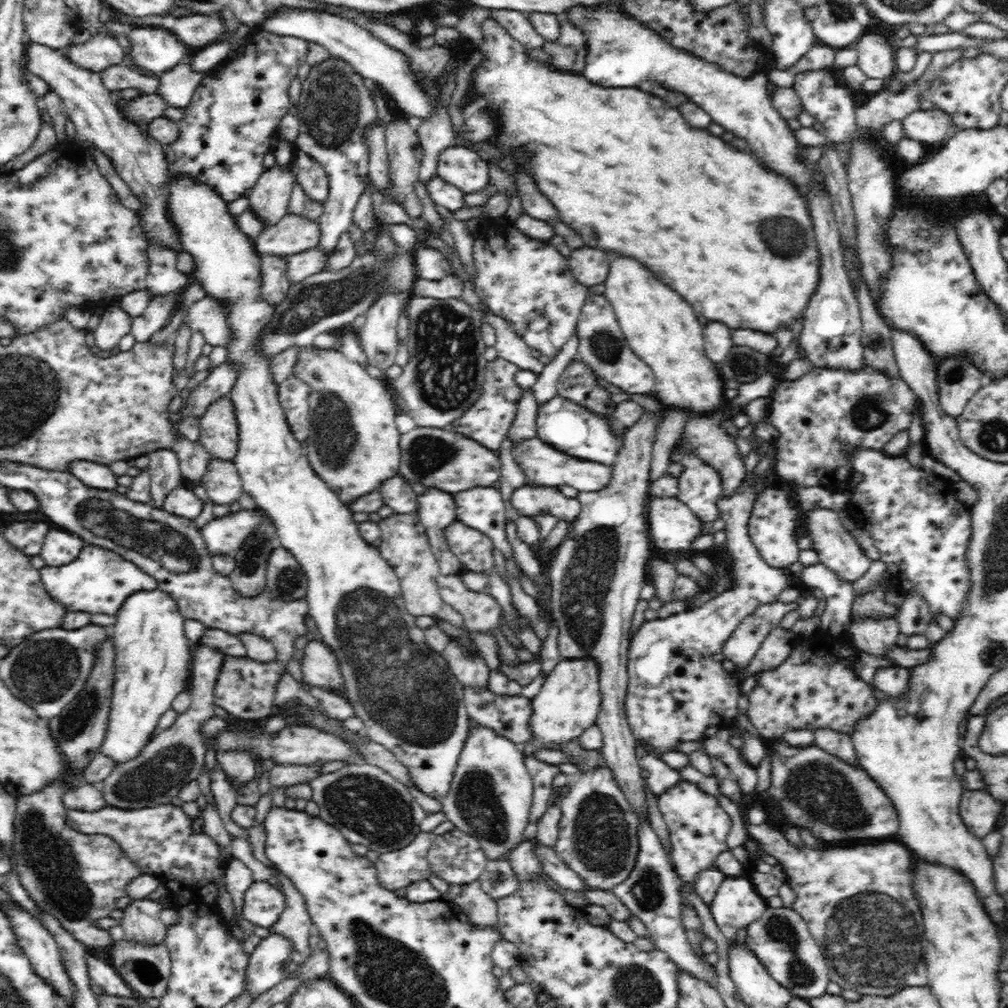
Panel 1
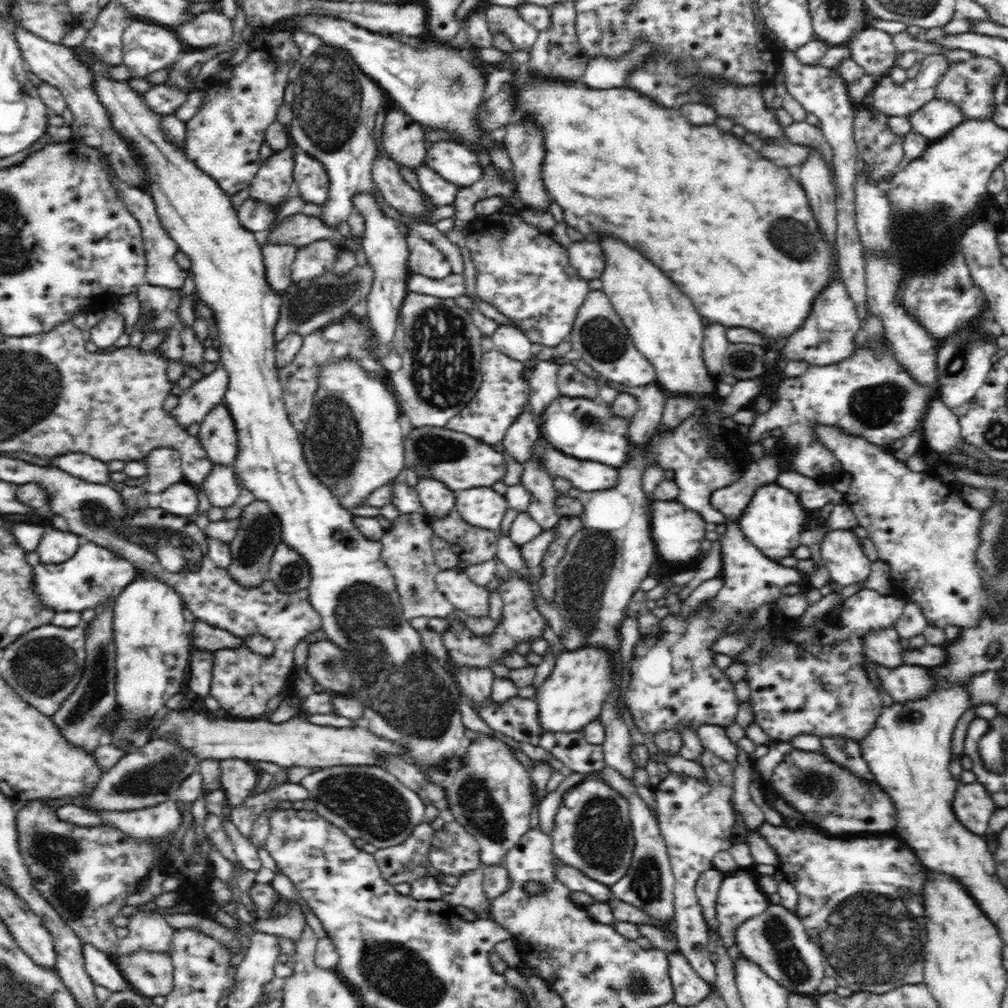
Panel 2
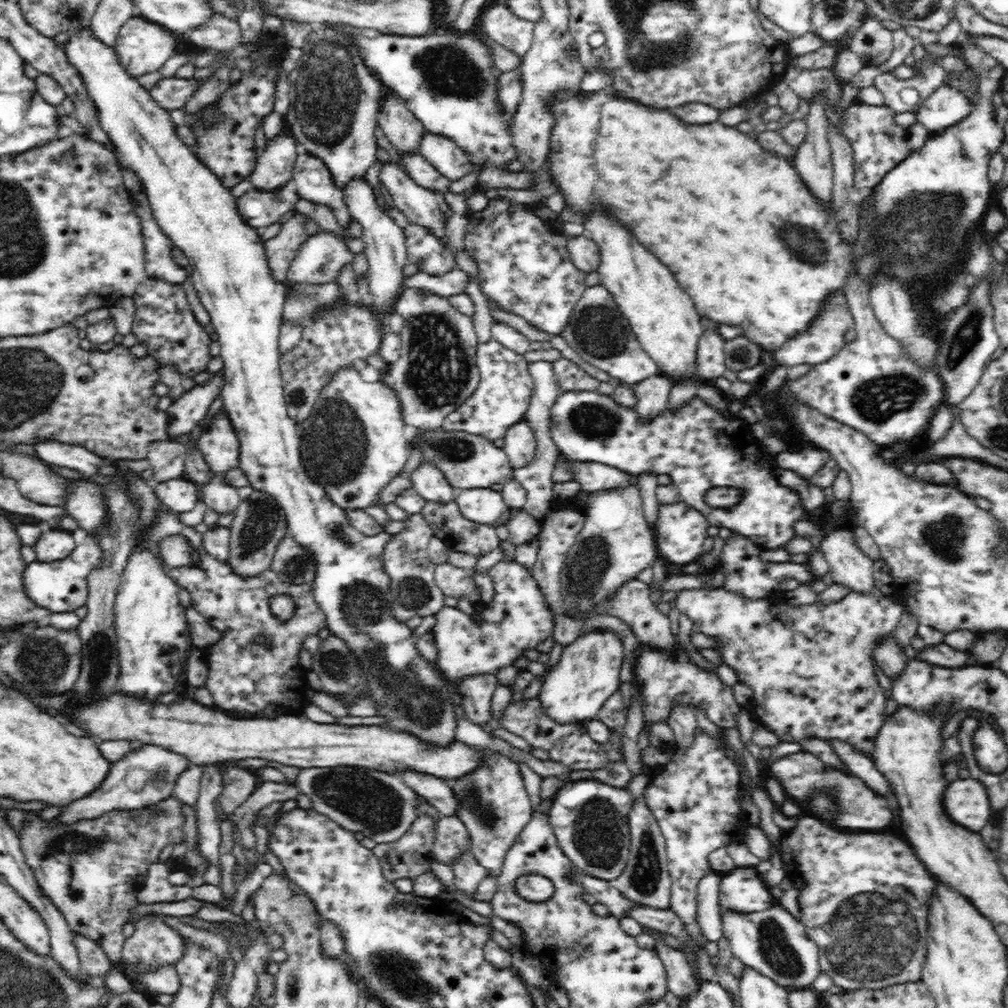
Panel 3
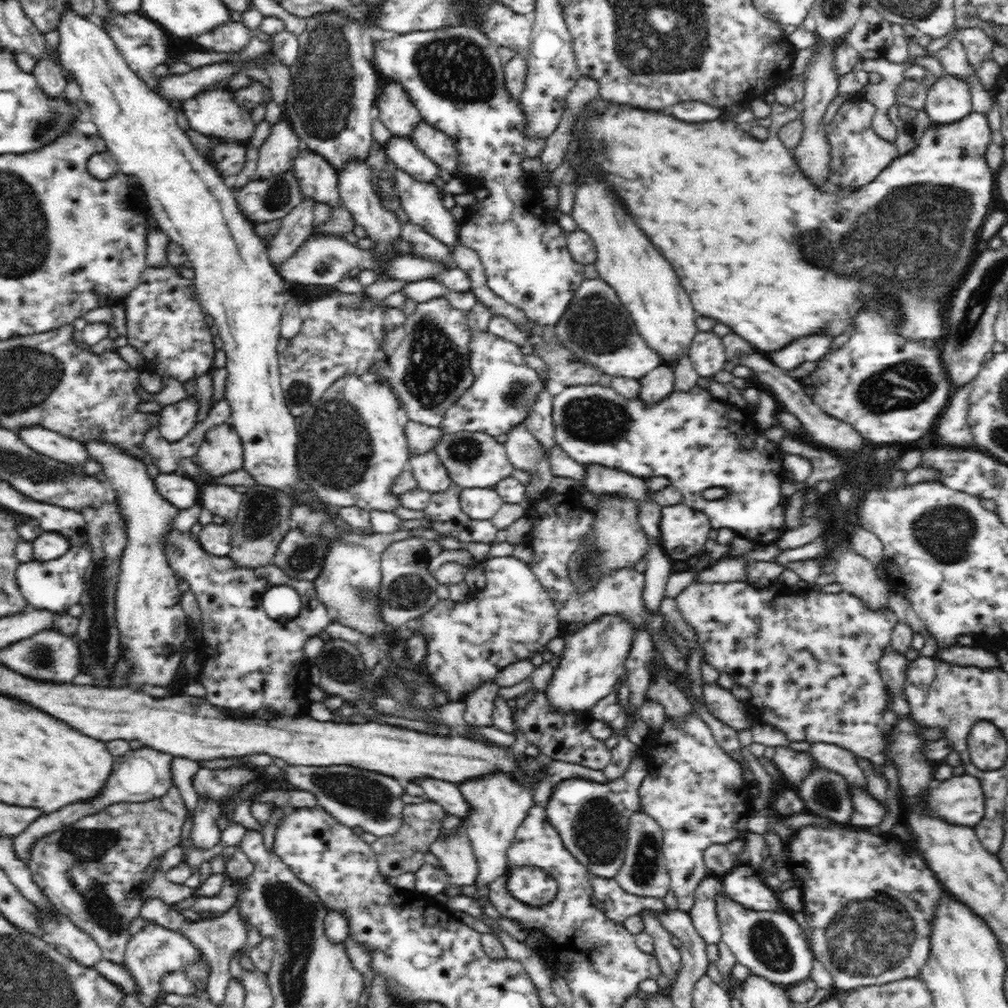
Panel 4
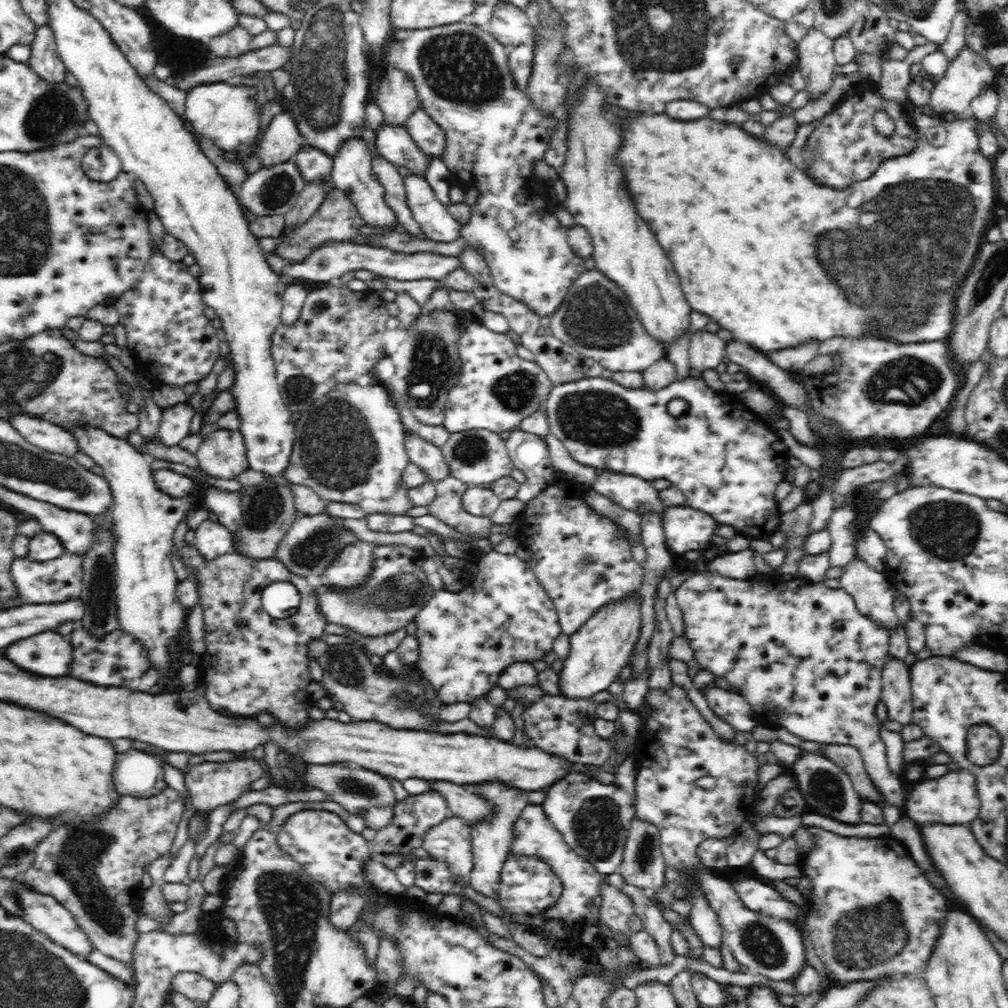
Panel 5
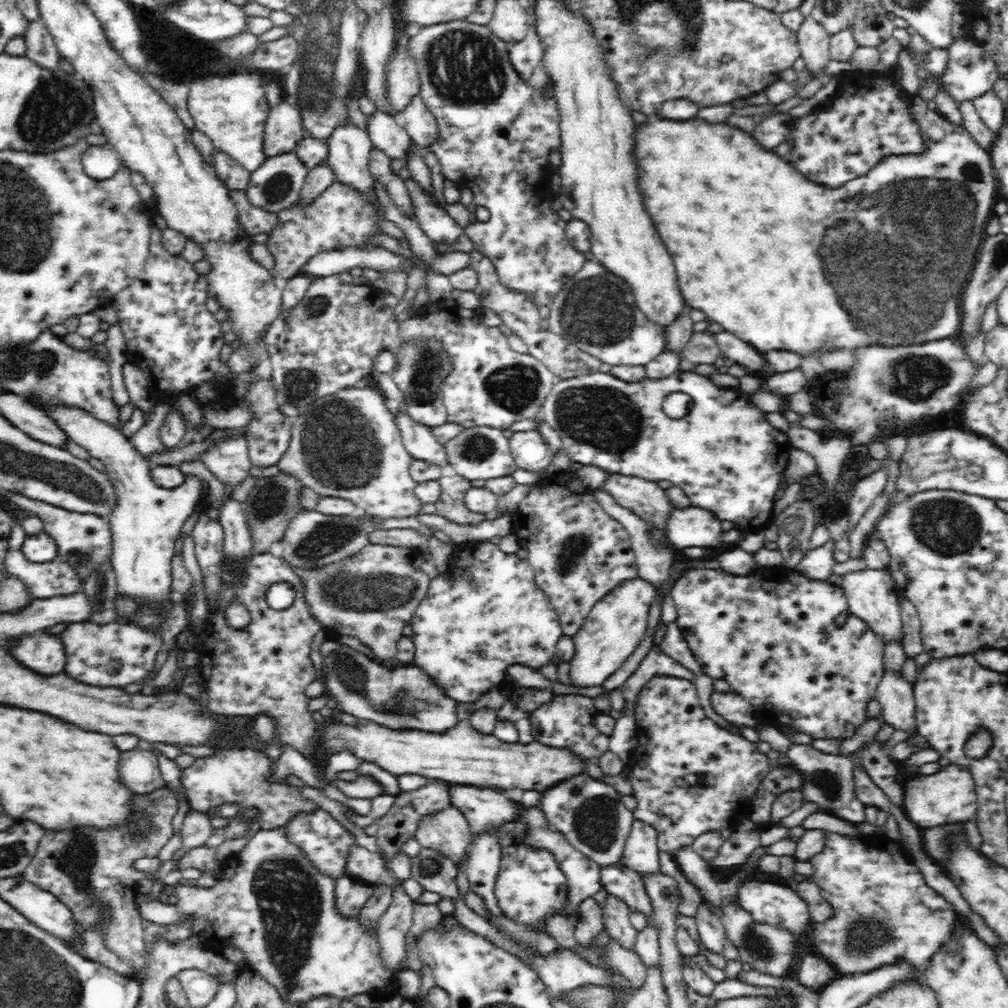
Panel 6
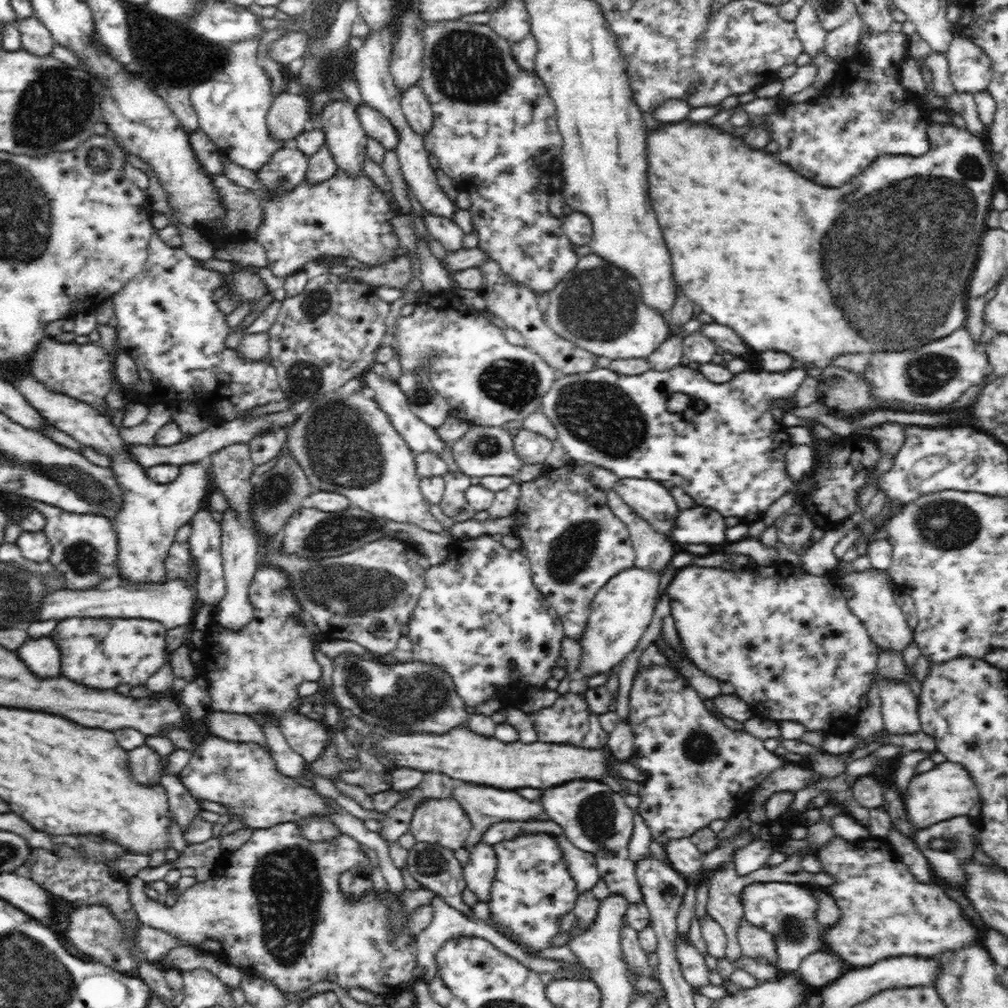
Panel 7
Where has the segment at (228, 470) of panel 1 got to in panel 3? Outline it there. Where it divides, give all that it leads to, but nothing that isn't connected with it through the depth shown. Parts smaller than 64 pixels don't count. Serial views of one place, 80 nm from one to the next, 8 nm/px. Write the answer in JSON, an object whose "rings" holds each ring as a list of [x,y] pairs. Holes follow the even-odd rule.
{"rings":[[[226,472],[214,473],[212,479],[200,488],[203,491],[200,492],[201,500],[220,515],[238,512],[242,505],[238,488],[225,480],[225,474]]]}

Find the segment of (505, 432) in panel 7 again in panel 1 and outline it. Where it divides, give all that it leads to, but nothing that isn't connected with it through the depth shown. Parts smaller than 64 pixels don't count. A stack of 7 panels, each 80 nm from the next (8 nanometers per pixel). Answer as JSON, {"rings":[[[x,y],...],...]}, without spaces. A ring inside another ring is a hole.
{"rings":[[[416,427],[400,435],[399,447],[398,475],[411,486],[421,484],[453,496],[472,488],[491,487],[500,478],[500,461],[494,450],[447,428]]]}

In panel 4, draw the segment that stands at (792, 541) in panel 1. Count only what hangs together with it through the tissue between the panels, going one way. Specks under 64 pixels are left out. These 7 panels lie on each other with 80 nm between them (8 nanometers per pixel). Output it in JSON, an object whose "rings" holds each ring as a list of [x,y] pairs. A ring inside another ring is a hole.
{"rings":[[[597,384],[572,385],[564,389],[555,389],[552,416],[553,429],[558,447],[580,464],[589,466],[598,464],[602,467],[616,468],[618,471],[627,472],[629,475],[637,476],[644,480],[650,480],[653,476],[666,476],[670,480],[670,483],[672,483],[671,485],[674,486],[674,489],[681,493],[683,503],[687,504],[692,510],[699,510],[703,514],[706,514],[710,518],[710,522],[712,522],[712,528],[732,528],[732,530],[740,532],[742,537],[750,539],[754,544],[761,544],[762,546],[776,544],[778,542],[777,540],[780,540],[780,537],[788,532],[786,514],[788,514],[790,498],[784,498],[780,488],[780,484],[783,482],[782,472],[784,472],[782,462],[780,462],[782,460],[782,450],[774,448],[760,432],[754,432],[752,434],[752,430],[756,430],[756,424],[754,424],[752,418],[746,418],[740,408],[730,406],[726,402],[718,402],[710,392],[702,390],[698,385],[685,393],[669,393],[668,398],[658,401],[656,406],[654,406],[654,402],[652,405],[646,404],[640,396],[634,397],[632,400],[626,400],[620,393],[616,393],[615,388],[612,387],[602,387]],[[706,488],[722,488],[726,491],[726,496],[710,502],[703,497]]]}

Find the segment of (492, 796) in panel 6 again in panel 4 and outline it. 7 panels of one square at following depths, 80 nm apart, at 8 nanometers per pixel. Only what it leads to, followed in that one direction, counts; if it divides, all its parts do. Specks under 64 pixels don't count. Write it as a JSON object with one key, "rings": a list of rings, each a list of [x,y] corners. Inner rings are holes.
{"rings":[[[415,778],[412,780],[424,790],[425,798],[440,805],[449,815],[462,819],[468,812],[468,801],[458,791],[456,783],[449,783],[445,780],[435,778]]]}

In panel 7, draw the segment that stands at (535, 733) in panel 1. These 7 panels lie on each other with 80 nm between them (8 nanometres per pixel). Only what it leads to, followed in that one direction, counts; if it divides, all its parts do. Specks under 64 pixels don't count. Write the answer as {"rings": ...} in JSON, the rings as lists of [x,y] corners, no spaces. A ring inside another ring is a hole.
{"rings":[[[624,569],[596,593],[591,602],[587,630],[578,638],[580,656],[578,672],[583,678],[604,674],[618,668],[620,662],[636,648],[655,616],[660,574],[646,569]]]}

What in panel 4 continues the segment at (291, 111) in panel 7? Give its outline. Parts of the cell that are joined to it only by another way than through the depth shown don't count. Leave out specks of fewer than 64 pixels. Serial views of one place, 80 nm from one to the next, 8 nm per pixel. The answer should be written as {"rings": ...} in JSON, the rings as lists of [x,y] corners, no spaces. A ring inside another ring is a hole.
{"rings":[[[282,119],[271,127],[270,136],[260,148],[254,179],[273,179],[293,170],[294,159],[299,155],[299,137],[289,121]]]}

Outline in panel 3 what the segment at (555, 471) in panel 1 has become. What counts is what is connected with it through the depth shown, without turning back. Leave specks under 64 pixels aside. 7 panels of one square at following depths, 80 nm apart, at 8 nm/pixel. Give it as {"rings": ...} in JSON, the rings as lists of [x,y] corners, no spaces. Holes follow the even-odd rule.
{"rings":[[[566,459],[570,463],[570,472],[574,481],[580,484],[581,491],[598,494],[612,491],[637,482],[636,477],[602,463],[585,463]]]}

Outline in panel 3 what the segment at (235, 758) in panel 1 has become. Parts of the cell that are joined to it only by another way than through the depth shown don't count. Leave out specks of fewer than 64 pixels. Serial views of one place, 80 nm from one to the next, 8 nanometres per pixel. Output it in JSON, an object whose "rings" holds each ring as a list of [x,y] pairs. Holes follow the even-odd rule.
{"rings":[[[228,760],[222,764],[224,785],[220,794],[219,803],[226,816],[244,804],[246,799],[257,789],[256,778],[248,768],[239,767],[236,760]]]}

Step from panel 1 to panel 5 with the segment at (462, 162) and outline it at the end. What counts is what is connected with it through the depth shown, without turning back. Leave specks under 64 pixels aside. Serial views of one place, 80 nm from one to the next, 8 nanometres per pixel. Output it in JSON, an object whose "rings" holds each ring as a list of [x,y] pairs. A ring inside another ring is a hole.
{"rings":[[[418,108],[414,111],[407,118],[405,128],[418,149],[430,158],[443,161],[444,150],[448,148],[445,132],[426,114],[424,109]]]}

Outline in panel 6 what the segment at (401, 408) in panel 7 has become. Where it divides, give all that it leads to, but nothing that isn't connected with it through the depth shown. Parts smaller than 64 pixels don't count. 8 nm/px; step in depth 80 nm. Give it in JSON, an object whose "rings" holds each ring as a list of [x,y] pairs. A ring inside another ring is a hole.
{"rings":[[[398,414],[396,422],[402,438],[404,448],[413,459],[426,461],[443,468],[447,465],[447,456],[443,444],[436,440],[431,427],[416,422],[410,415]]]}

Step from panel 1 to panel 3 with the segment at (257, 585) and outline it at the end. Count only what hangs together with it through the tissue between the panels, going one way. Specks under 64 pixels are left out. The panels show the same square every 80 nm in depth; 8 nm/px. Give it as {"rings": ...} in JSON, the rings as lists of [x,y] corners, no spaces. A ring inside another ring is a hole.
{"rings":[[[255,491],[251,501],[242,504],[239,508],[229,532],[230,558],[228,564],[234,573],[249,579],[271,568],[278,544],[287,536],[287,519],[281,509],[276,507],[274,501],[264,498],[264,495]]]}

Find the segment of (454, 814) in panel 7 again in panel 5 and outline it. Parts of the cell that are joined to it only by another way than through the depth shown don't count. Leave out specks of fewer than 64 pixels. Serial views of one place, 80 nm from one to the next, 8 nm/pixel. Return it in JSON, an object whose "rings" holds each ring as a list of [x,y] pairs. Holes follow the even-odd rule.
{"rings":[[[448,816],[441,823],[428,828],[423,836],[423,848],[431,854],[432,858],[446,863],[453,880],[457,882],[466,880],[473,868],[470,826],[471,823],[462,817]]]}

